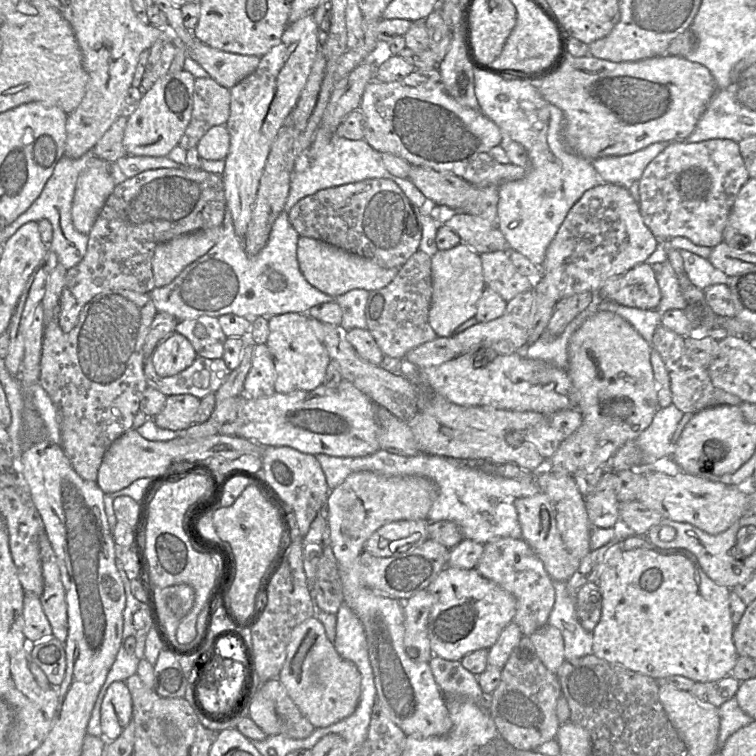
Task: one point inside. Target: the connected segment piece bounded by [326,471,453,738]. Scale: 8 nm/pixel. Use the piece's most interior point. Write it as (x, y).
(365, 501)

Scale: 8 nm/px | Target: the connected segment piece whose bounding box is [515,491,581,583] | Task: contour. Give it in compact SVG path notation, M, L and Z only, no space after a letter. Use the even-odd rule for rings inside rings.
M539 491L535 495L515 501L522 531L522 539L534 550L553 581L567 583L580 566L581 560L572 557L564 546L556 524L555 509L550 498Z

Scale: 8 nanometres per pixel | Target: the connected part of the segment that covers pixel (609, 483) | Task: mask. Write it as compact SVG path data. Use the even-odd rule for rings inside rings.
M606 471L595 489L584 497L589 522L593 528L613 528L620 523L616 496L616 472Z

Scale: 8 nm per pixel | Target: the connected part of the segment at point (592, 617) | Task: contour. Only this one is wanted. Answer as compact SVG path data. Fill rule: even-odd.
M596 582L583 585L575 597L576 611L582 627L593 634L601 618L602 595Z

